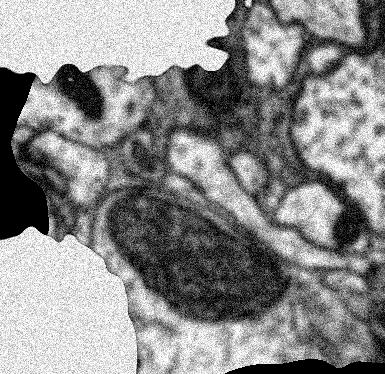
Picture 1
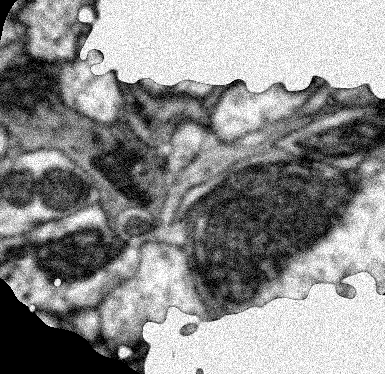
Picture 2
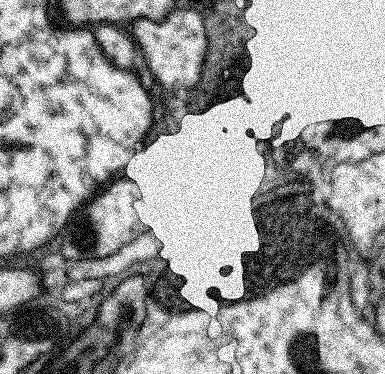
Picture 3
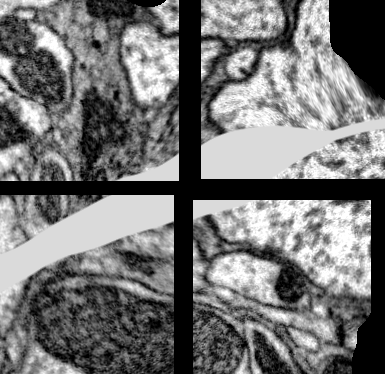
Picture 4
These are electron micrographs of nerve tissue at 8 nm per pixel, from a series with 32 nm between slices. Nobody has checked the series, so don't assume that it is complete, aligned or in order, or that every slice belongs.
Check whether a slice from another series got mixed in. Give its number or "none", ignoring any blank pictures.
none

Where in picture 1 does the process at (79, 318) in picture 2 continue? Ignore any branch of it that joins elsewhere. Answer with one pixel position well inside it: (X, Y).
(21, 135)

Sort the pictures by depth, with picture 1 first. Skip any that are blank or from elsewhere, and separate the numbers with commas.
1, 3, 4, 2

